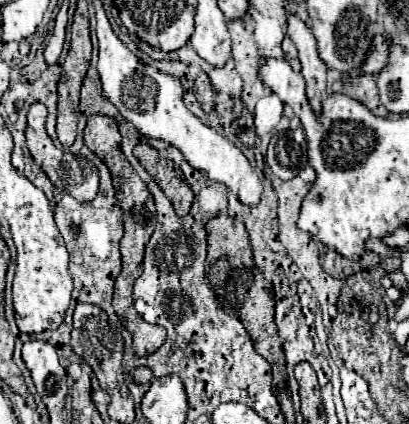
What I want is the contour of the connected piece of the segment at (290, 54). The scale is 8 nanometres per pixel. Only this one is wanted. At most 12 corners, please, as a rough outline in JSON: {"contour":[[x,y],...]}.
{"contour":[[289,36],[283,40],[285,58],[297,72],[301,62],[297,60],[297,48]]}

